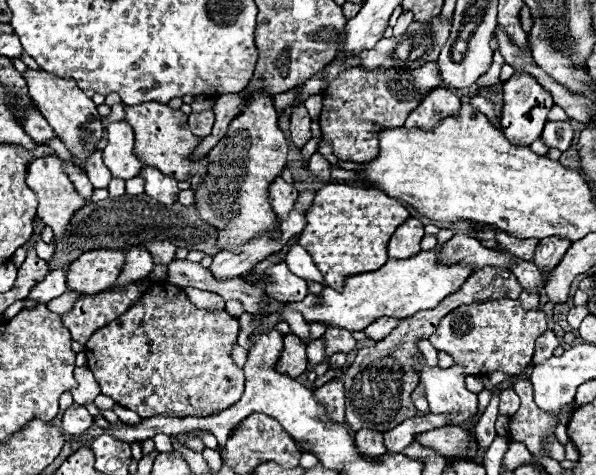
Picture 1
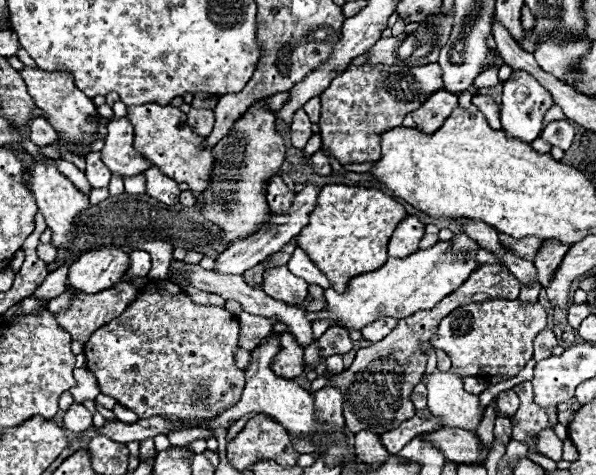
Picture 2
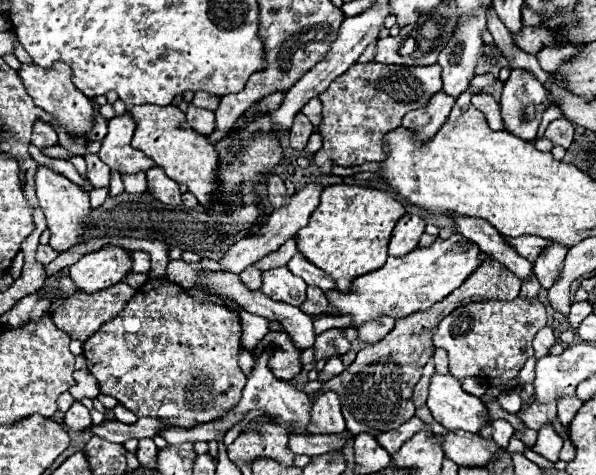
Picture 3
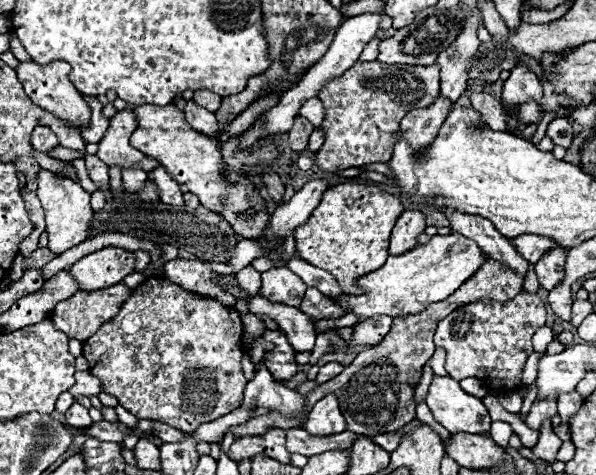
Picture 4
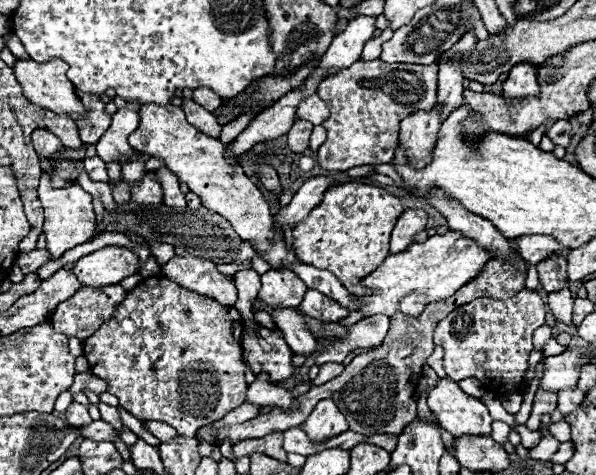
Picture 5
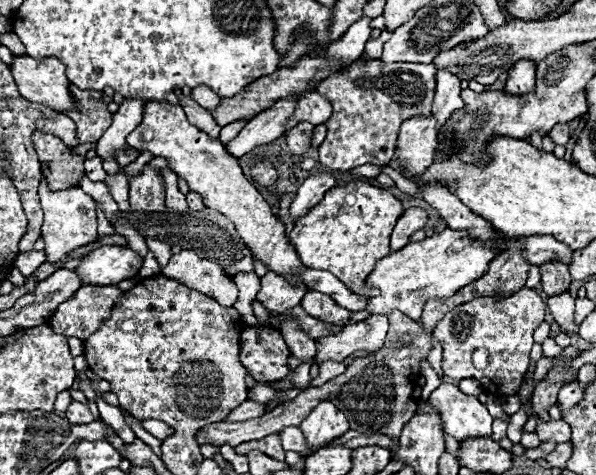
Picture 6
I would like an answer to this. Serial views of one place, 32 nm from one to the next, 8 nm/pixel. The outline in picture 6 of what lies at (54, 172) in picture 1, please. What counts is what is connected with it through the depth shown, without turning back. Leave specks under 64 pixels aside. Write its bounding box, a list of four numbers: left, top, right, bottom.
[38,180,96,262]

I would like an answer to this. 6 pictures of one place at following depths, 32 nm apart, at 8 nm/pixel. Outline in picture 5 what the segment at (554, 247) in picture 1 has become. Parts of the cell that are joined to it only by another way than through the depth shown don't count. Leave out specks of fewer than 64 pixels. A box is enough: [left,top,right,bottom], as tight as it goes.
[536,252,566,292]

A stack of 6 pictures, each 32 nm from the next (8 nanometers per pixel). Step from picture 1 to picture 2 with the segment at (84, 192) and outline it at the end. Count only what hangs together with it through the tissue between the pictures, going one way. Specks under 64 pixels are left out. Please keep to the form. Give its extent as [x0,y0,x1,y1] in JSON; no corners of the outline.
[56,159,92,196]

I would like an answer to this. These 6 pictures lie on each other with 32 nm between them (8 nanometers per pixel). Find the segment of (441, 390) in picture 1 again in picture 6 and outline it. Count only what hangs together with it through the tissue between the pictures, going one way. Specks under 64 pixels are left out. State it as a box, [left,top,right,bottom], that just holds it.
[428,382,492,440]

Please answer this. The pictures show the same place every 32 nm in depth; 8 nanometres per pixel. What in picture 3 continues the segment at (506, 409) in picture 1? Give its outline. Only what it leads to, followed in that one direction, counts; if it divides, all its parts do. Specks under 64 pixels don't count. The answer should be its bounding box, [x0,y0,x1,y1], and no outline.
[498,390,520,414]

